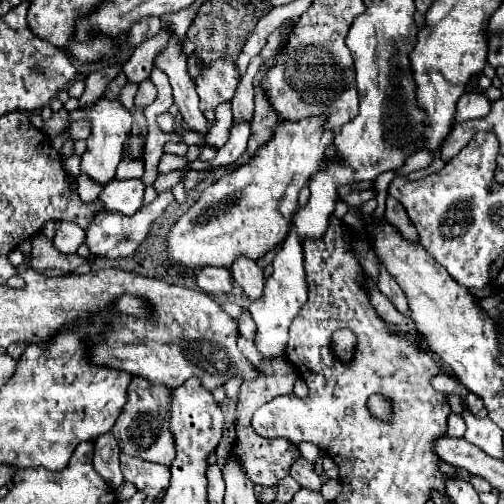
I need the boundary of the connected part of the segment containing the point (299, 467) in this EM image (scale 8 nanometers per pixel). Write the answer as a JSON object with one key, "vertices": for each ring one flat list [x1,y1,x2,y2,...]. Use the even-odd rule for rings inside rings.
{"vertices":[[294,461,292,469,290,469,290,475,300,483,300,487,304,489,310,489,310,491,320,491,322,487,322,479,314,473,314,465,310,465,308,461]]}

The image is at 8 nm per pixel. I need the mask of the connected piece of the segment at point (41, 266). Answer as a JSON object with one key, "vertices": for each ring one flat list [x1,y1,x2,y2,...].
{"vertices":[[38,233,32,237,32,263,30,267,36,271,44,271,44,269,62,269,66,273,74,271,76,267,80,267,82,263,86,263,84,257,80,257,78,253,66,255,60,253,52,239,48,239,44,233]]}

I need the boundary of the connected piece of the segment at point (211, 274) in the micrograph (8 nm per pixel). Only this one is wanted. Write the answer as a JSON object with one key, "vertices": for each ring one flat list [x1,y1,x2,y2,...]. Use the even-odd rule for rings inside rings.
{"vertices":[[206,267,202,273,196,273,196,283,202,291,210,295,220,295,220,293,232,293,234,281,228,269,218,269,218,267]]}

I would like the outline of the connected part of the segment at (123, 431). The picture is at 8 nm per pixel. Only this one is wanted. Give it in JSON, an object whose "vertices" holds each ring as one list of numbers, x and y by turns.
{"vertices":[[134,377,128,387,128,403,124,405,112,433,120,443,122,453,144,461,170,465,176,457,176,443,170,431,170,389,166,385,154,385,144,377]]}

